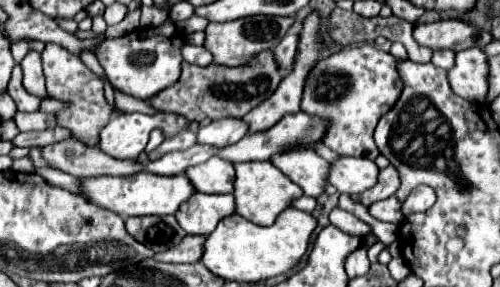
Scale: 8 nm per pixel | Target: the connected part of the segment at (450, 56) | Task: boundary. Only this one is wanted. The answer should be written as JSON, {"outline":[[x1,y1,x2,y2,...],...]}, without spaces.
{"outline":[[437,50,433,52,433,60,431,60,435,66,443,68,443,70,451,70,455,66,455,52,451,50]]}

